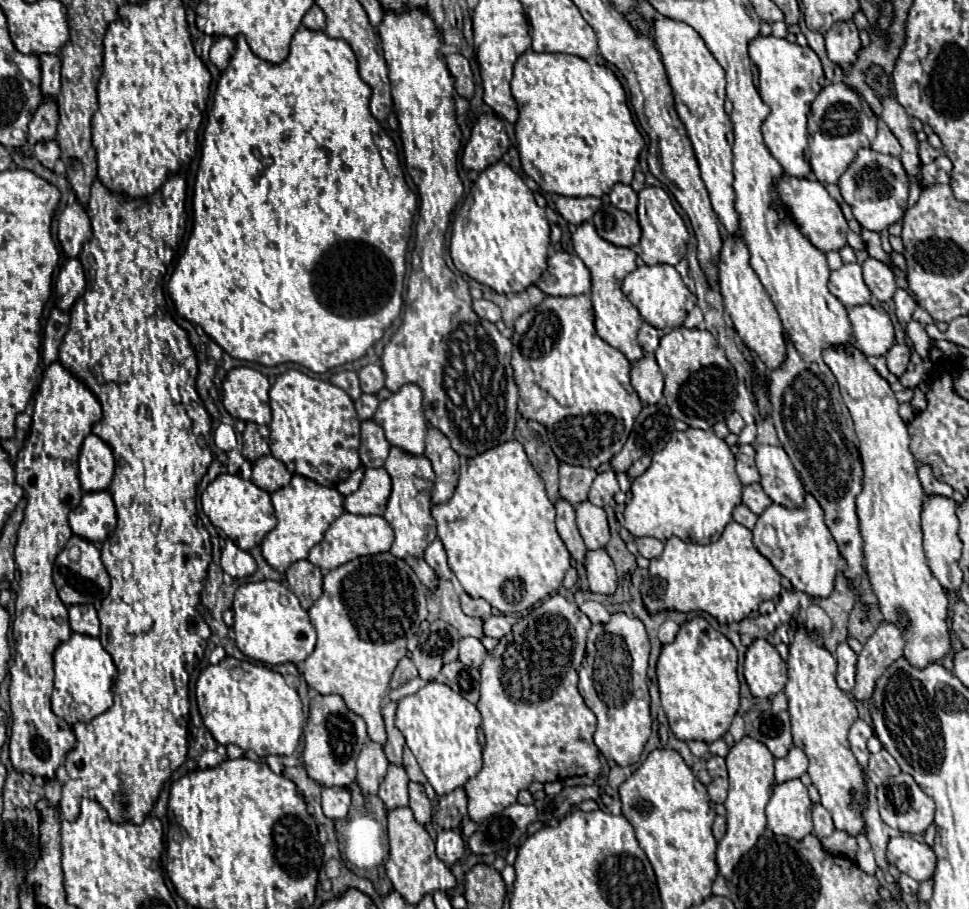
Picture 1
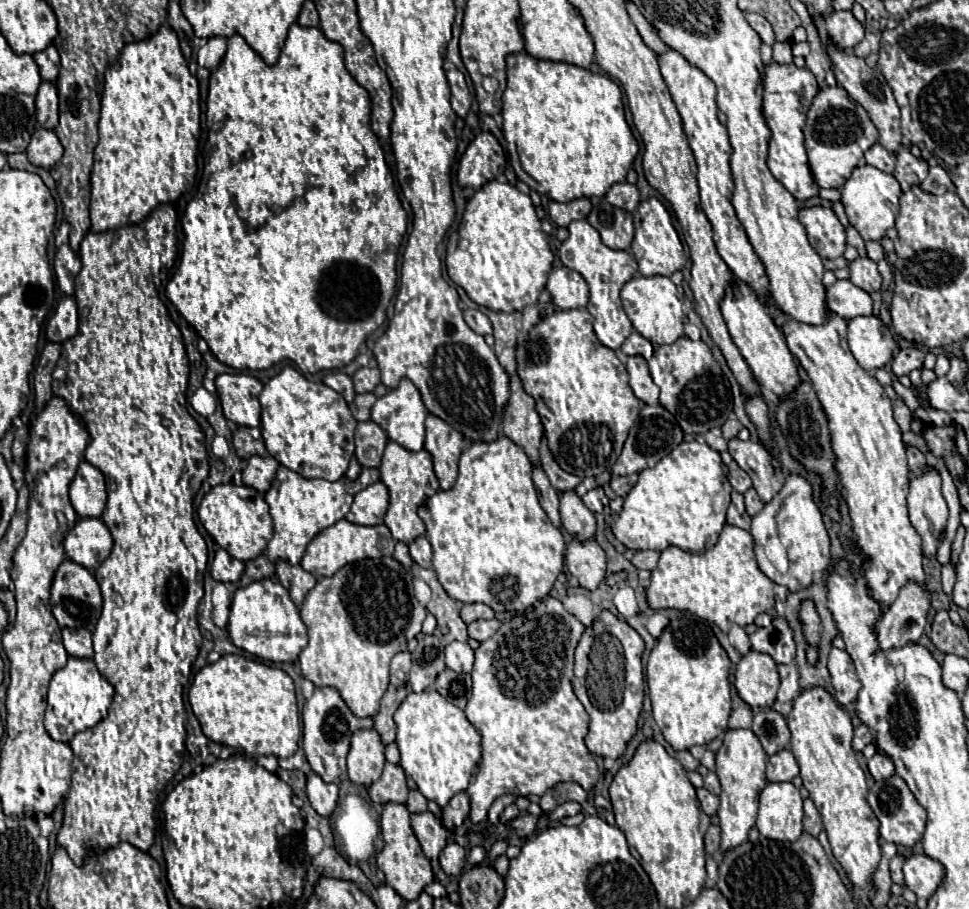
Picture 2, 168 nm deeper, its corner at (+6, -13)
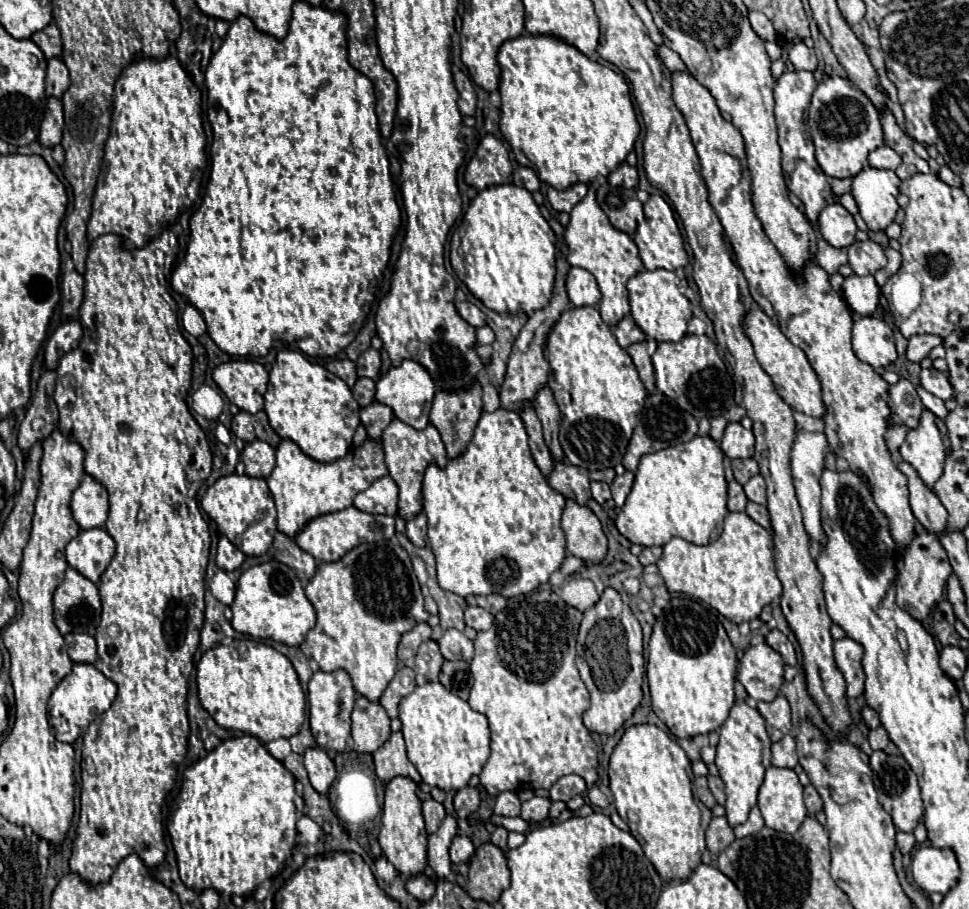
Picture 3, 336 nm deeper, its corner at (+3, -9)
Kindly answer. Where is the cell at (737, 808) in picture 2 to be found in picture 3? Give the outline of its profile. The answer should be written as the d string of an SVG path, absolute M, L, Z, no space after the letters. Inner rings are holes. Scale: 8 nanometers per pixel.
M737 701L731 707L729 719L719 729L715 765L725 783L727 821L731 827L741 825L747 821L751 807L757 805L757 791L763 783L765 769L771 765L771 739L765 729L765 719L757 709L749 707L745 701Z

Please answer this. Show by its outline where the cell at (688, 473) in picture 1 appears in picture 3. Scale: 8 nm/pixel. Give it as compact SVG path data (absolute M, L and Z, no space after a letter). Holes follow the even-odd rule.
M695 435L687 443L641 457L633 489L617 515L615 525L623 537L641 547L665 545L671 537L707 545L721 535L727 513L727 481L719 443L709 435Z

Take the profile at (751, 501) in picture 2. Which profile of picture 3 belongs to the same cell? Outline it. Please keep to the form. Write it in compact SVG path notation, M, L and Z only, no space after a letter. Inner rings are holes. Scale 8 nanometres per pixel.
M757 475L757 477L751 477L747 483L745 483L745 495L751 499L751 501L755 501L755 503L759 503L759 505L765 505L767 503L767 499L765 499L765 479L761 477L761 475Z

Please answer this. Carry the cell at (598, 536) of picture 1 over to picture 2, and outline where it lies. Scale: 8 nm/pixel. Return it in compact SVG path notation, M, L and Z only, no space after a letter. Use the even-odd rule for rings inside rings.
M576 491L560 495L560 515L564 529L578 541L592 541L596 537L594 513L582 503Z

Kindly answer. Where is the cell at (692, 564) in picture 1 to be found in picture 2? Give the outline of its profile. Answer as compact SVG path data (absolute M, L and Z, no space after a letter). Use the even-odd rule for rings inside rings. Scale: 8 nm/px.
M724 525L718 543L704 553L686 553L668 547L660 553L660 561L650 577L646 601L652 609L690 611L692 615L716 623L724 633L736 623L750 625L756 615L774 607L774 583L758 569L752 551L752 535L744 529Z

